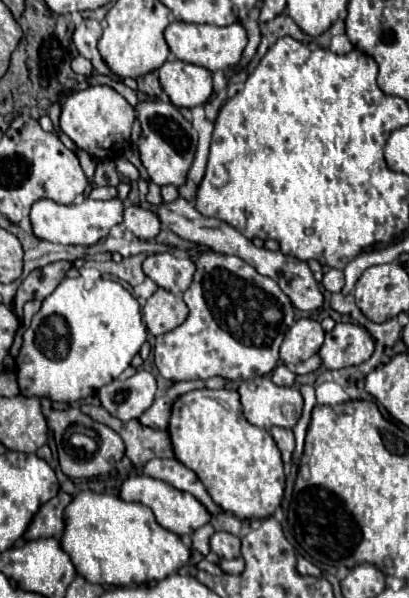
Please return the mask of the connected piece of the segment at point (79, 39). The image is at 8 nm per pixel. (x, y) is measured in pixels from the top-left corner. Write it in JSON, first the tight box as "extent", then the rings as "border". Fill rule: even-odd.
{"extent":[73,20,123,82],"border":[[[83,20],[83,22],[77,26],[75,34],[73,34],[73,42],[75,42],[79,54],[85,56],[87,60],[91,60],[91,64],[95,66],[95,70],[97,70],[99,74],[105,74],[105,76],[109,74],[109,78],[113,78],[113,80],[117,80],[117,82],[123,82],[123,78],[115,76],[115,74],[109,70],[109,66],[105,64],[105,60],[101,58],[101,54],[99,54],[99,50],[97,50],[99,38],[101,38],[101,24],[99,24],[97,20]]]}

